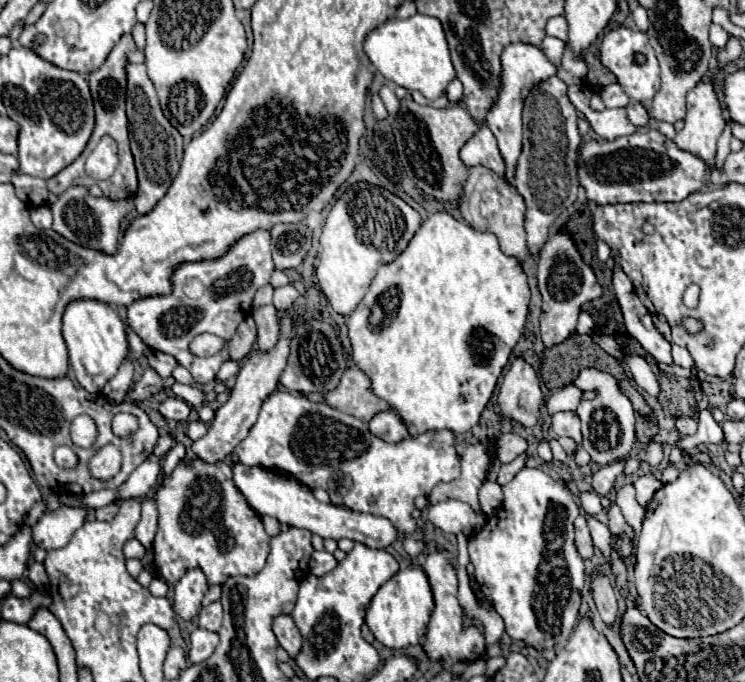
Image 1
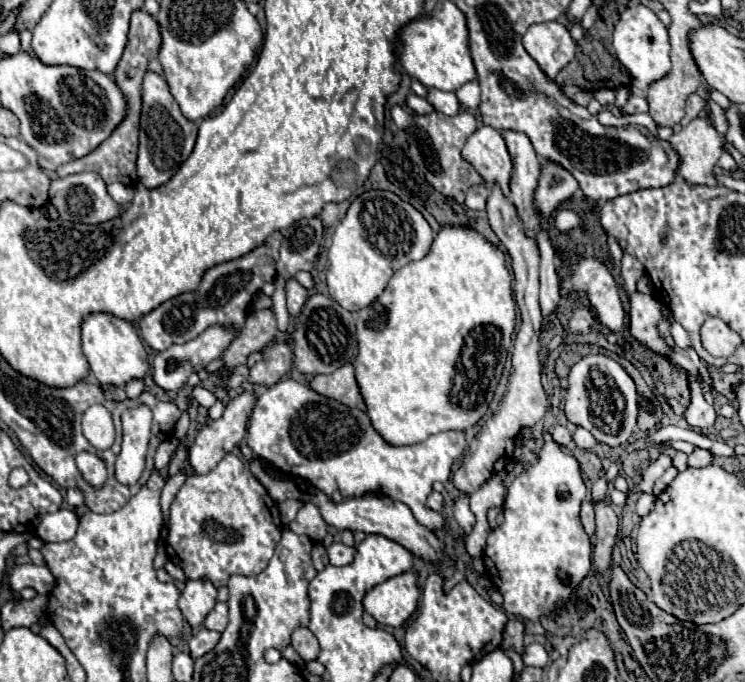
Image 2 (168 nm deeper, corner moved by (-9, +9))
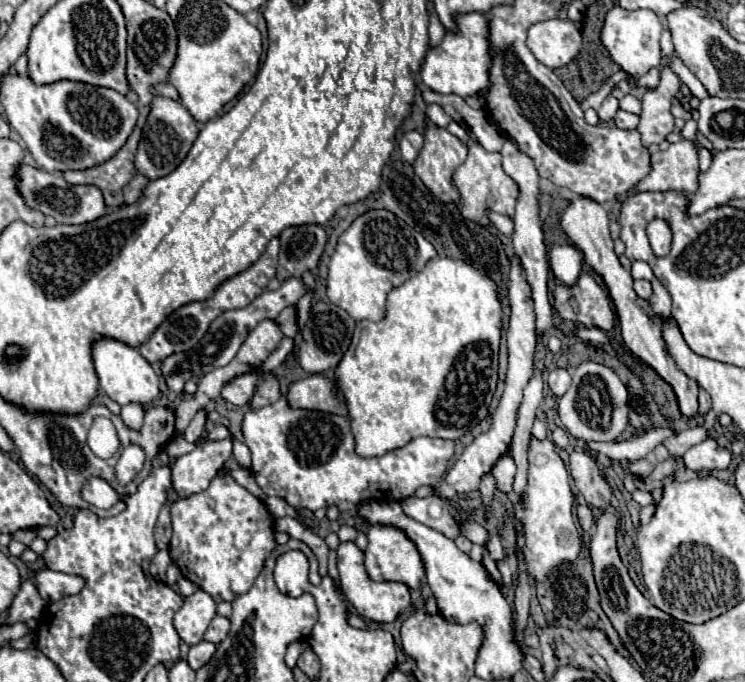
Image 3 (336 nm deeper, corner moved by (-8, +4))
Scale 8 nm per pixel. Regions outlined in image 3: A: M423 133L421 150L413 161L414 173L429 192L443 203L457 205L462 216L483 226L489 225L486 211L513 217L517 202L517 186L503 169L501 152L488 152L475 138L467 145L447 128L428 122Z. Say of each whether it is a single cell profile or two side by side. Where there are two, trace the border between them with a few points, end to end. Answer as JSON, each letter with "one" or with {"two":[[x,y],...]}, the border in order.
{"A":{"two":[[469,145],[465,158],[452,174],[453,184],[459,191],[459,201],[457,204]]}}

